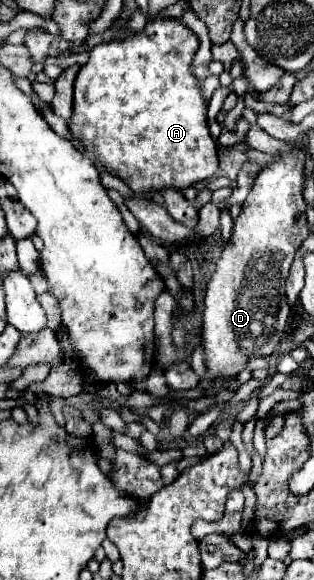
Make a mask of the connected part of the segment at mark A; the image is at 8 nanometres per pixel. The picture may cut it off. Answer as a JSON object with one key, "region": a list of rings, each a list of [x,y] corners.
{"region":[[[153,18],[145,30],[133,32],[125,40],[97,44],[89,62],[81,66],[75,78],[71,132],[119,176],[133,192],[151,192],[161,188],[185,190],[191,184],[213,176],[219,168],[217,142],[207,128],[207,102],[201,94],[201,82],[191,72],[199,38],[177,18]]]}

